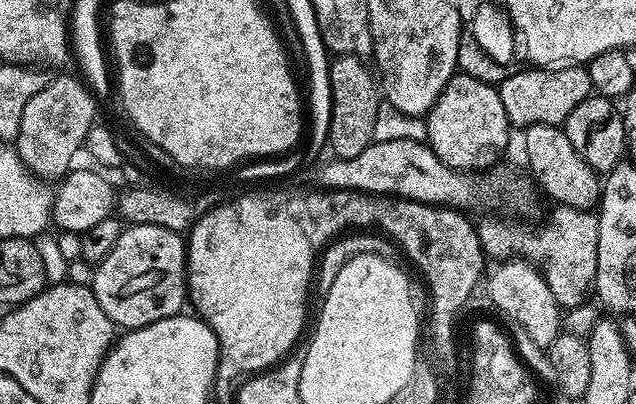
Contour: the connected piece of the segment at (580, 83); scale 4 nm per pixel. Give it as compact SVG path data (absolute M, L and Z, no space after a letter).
M568 63L563 67L527 67L514 71L500 84L502 107L506 107L509 126L530 125L563 126L564 120L592 93L592 84L587 68L580 63Z

